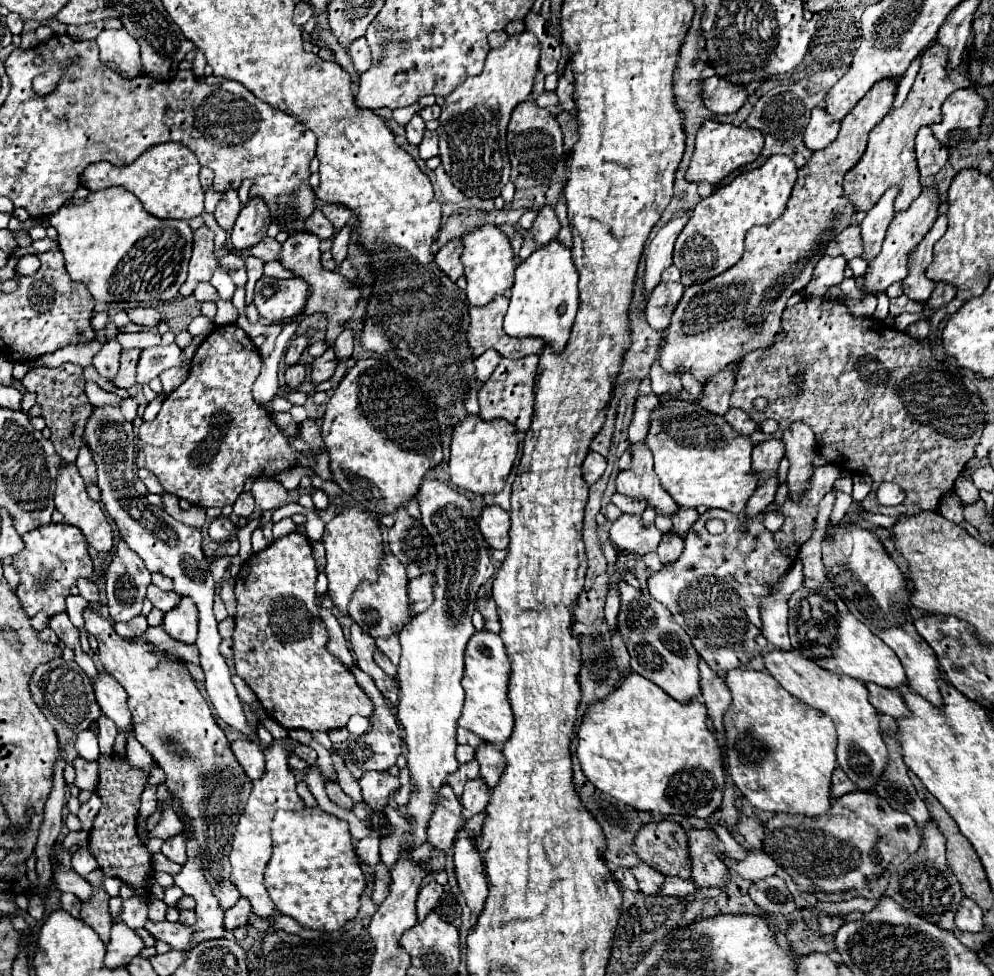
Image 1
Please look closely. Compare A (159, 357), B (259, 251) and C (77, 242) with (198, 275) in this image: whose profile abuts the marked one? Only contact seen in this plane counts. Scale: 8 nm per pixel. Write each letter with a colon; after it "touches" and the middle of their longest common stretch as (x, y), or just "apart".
A: apart
B: apart
C: touches (188, 261)

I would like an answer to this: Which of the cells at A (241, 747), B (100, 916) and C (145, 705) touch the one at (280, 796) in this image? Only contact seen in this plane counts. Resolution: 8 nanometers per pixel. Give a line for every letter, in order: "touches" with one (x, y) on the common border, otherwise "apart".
A: touches (264, 765)
B: apart
C: touches (231, 842)

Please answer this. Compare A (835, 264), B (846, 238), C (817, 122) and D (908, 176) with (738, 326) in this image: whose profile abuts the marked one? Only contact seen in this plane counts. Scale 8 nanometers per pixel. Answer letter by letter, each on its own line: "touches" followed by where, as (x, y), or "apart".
A: touches (813, 272)
B: touches (834, 237)
C: touches (830, 142)
D: touches (857, 161)

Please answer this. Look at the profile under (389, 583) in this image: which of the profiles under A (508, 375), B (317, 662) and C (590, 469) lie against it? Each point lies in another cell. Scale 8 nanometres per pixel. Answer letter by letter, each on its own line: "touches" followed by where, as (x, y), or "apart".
A: apart
B: apart
C: apart

